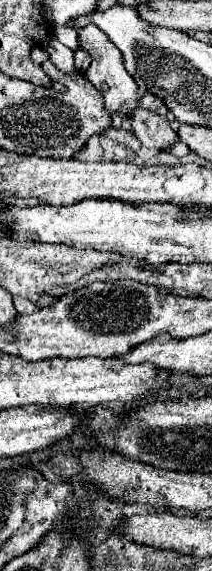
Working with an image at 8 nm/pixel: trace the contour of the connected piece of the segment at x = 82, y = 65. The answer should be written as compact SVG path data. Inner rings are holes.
M78 49L74 52L74 65L77 71L84 73L90 67L92 58L83 49Z

